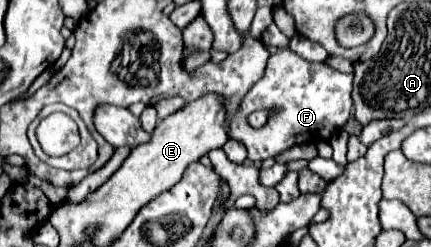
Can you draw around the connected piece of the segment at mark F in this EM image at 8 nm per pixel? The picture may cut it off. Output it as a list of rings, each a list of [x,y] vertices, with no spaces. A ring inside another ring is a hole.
[[[279,50],[269,56],[265,74],[241,100],[239,110],[231,118],[229,138],[241,142],[247,148],[247,158],[251,162],[263,162],[273,158],[295,144],[305,140],[329,140],[333,132],[341,130],[349,116],[353,114],[351,100],[353,74],[343,74],[327,66],[325,62],[309,62],[291,50]],[[261,108],[279,108],[265,128],[249,128],[247,116]]]

